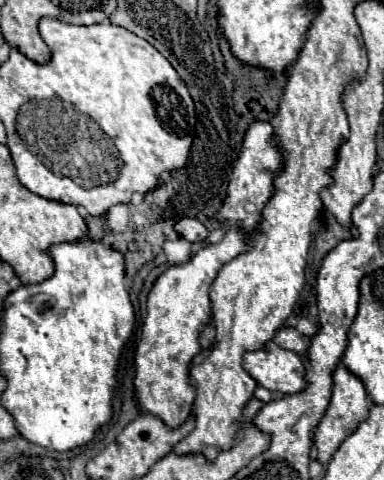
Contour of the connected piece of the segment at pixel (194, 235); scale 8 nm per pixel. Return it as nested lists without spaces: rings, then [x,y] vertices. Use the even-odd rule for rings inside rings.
[[[181,219],[181,223],[177,223],[177,233],[191,243],[203,243],[209,235],[207,227],[197,219]]]

